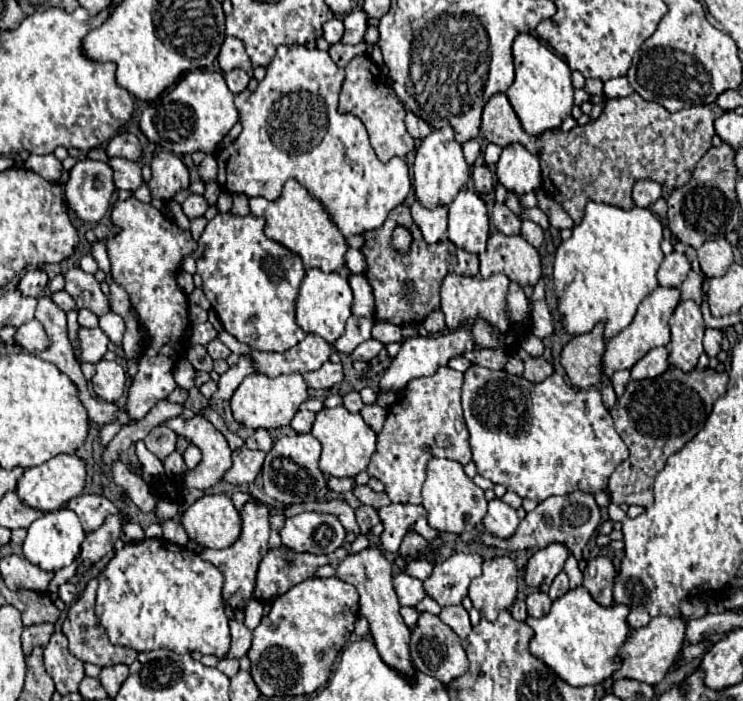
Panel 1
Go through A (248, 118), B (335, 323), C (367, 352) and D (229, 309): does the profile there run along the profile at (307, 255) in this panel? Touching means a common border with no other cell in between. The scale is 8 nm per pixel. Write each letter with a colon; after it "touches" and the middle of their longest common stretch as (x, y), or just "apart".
A: touches (309, 196)
B: touches (321, 270)
C: apart
D: touches (278, 242)

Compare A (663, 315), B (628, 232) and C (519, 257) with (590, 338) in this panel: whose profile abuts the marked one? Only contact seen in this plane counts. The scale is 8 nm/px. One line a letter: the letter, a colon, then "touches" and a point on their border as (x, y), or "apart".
A: touches (601, 360)
B: touches (592, 328)
C: apart

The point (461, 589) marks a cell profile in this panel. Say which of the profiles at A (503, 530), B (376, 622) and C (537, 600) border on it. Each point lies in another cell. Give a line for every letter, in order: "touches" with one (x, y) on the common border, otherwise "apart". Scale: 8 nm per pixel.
A: apart
B: apart
C: apart

